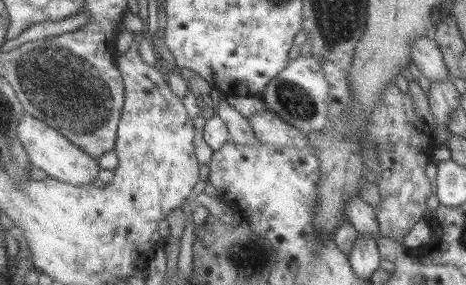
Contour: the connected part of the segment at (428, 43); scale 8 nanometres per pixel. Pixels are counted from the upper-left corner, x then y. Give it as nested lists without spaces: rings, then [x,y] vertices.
[[[426,35],[411,41],[409,56],[421,74],[430,82],[444,82],[450,78],[441,51],[435,41]]]

